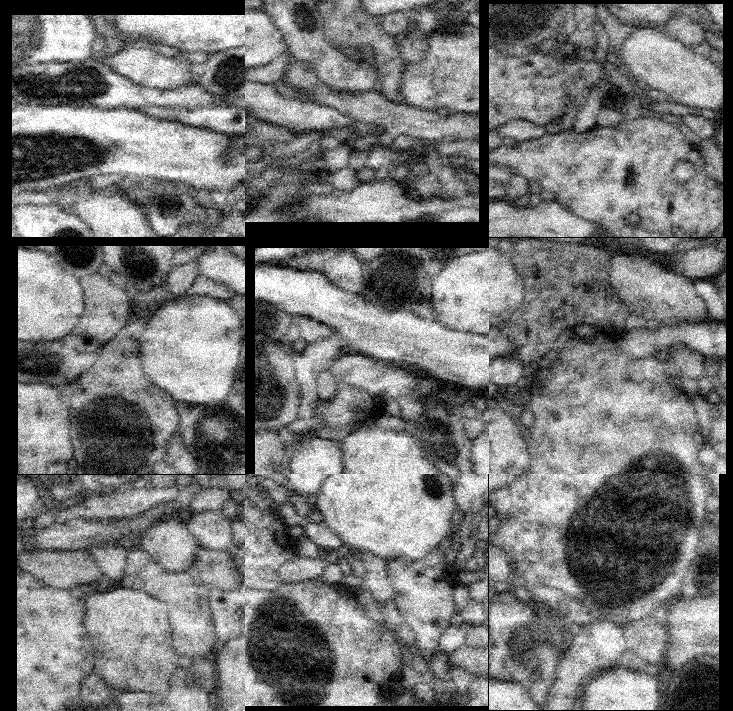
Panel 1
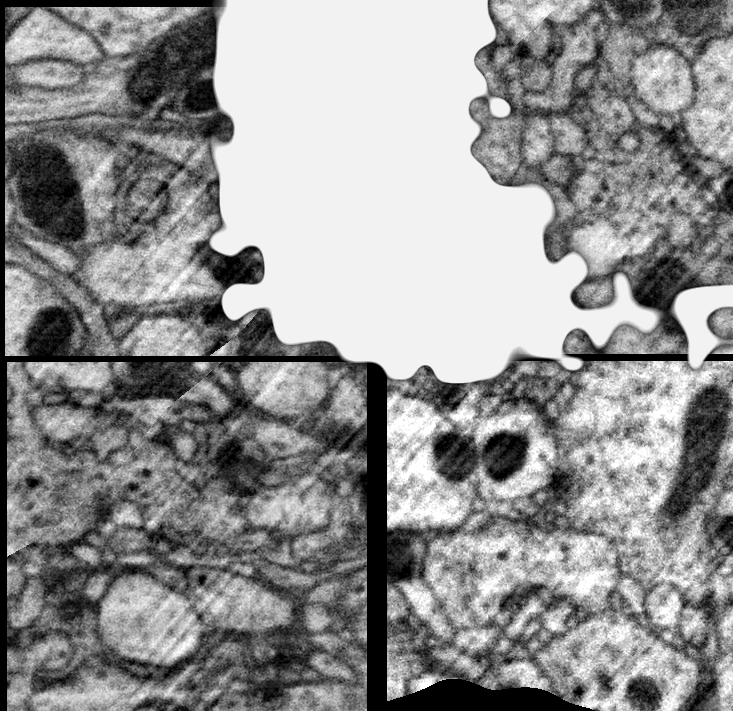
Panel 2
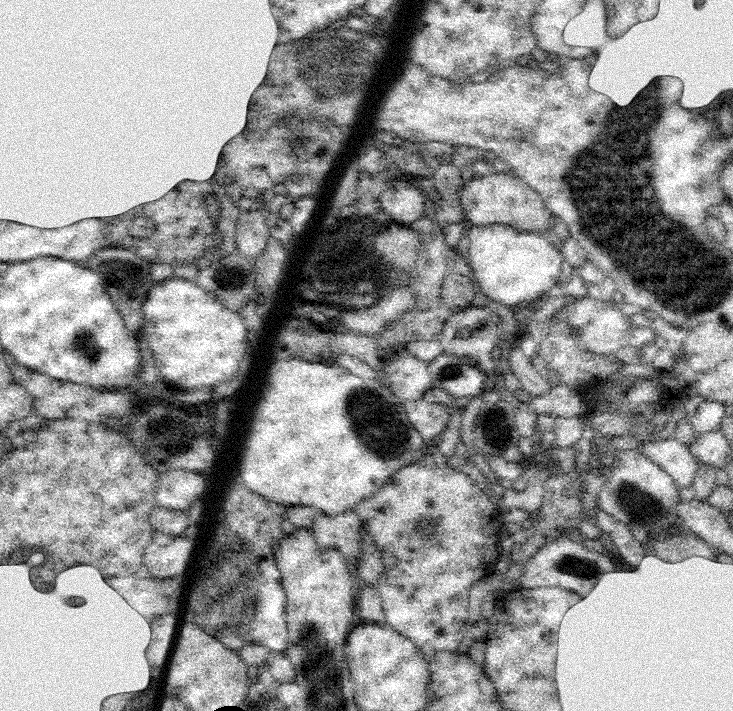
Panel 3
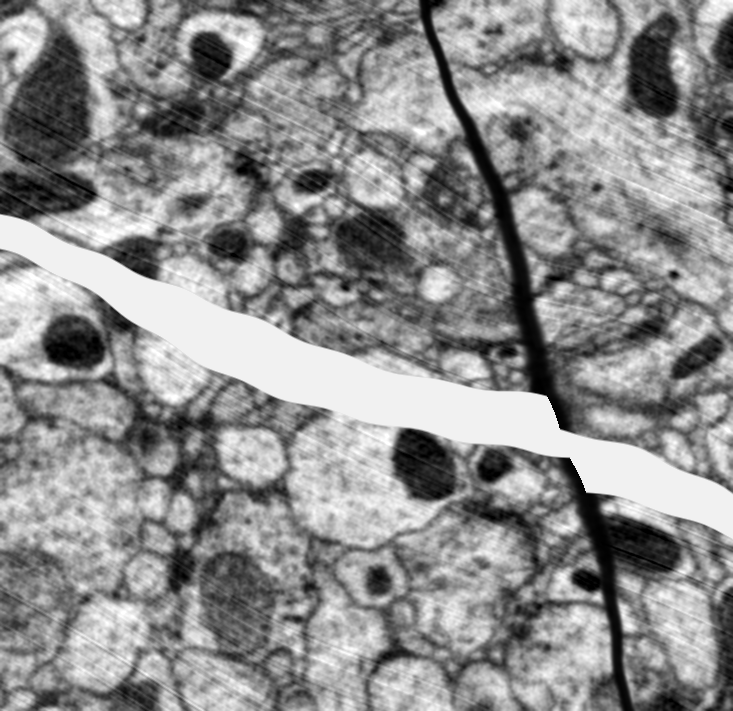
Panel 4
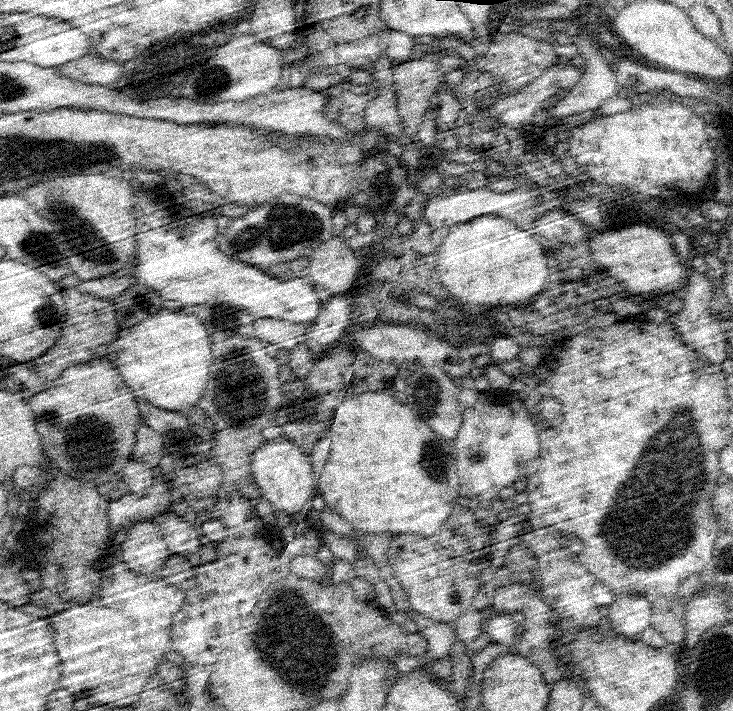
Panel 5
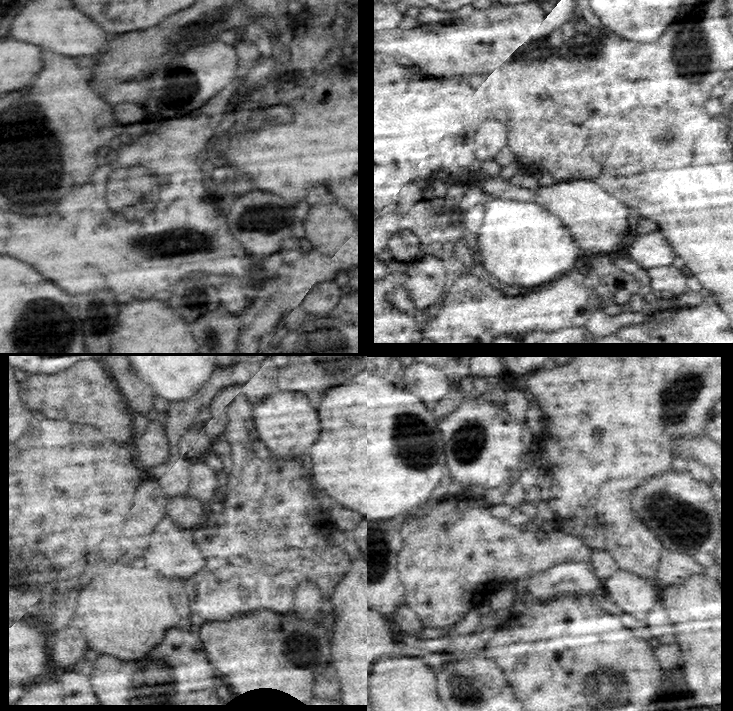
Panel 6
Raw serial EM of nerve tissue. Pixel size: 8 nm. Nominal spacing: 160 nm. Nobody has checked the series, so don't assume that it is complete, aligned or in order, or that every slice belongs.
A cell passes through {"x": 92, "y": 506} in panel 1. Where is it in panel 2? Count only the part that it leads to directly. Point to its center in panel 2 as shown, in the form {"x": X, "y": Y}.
{"x": 580, "y": 48}

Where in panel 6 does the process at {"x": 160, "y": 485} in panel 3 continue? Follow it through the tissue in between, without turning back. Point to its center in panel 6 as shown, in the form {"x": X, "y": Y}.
{"x": 175, "y": 482}

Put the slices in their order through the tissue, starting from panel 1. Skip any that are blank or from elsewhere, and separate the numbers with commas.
1, 5, 2, 6, 4, 3

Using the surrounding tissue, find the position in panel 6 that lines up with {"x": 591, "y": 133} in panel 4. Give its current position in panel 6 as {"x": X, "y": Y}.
{"x": 623, "y": 115}

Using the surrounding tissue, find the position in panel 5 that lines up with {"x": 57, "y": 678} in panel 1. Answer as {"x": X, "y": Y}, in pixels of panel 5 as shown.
{"x": 32, "y": 696}

